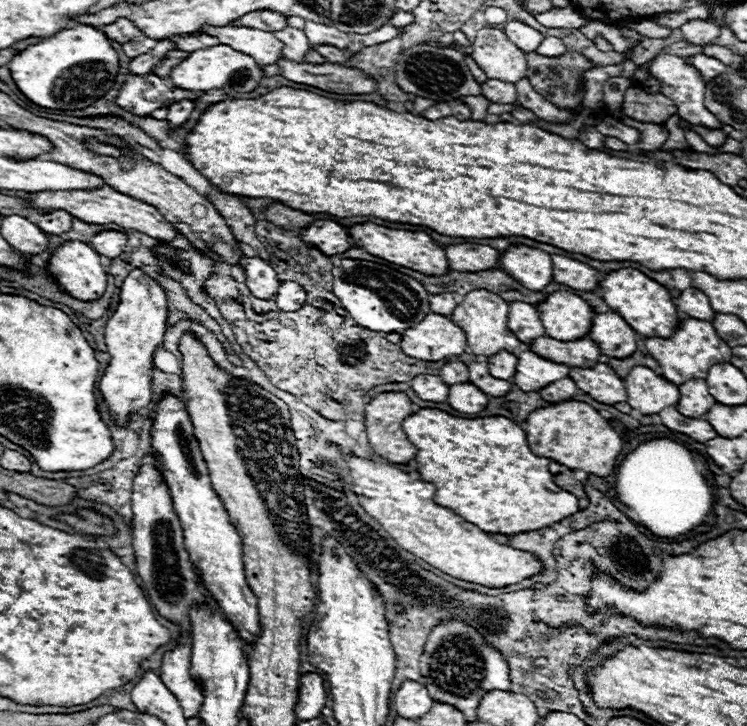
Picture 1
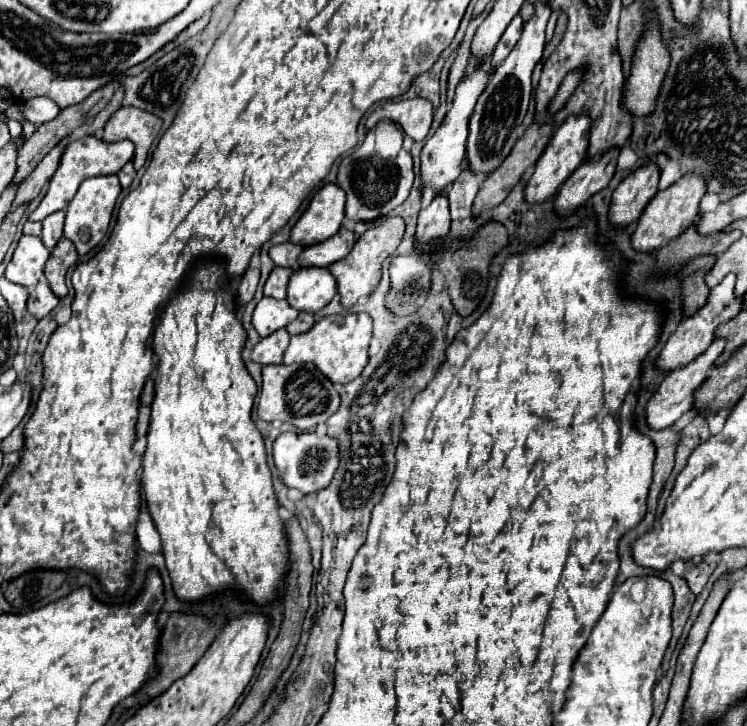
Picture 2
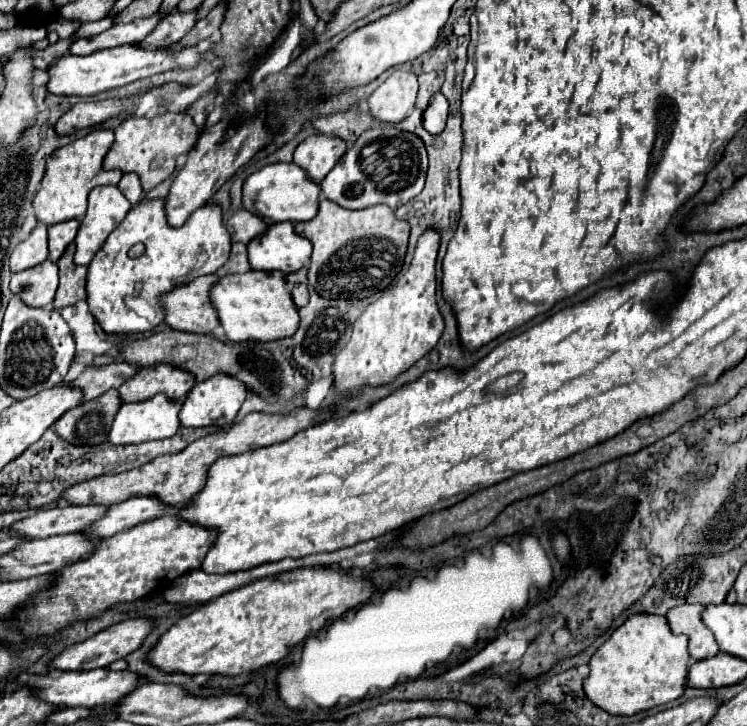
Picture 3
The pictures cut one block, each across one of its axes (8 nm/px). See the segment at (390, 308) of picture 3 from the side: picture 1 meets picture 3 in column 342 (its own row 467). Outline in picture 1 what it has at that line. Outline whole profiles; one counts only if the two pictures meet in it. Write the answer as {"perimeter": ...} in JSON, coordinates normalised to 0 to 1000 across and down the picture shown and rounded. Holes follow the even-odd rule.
{"perimeter":[[[466,628],[461,634],[469,645],[471,678],[479,683],[479,694],[485,694],[485,700],[506,716],[506,722],[525,744],[533,747],[535,755],[565,769],[576,780],[608,796],[656,810],[691,804],[704,793],[723,788],[726,780],[712,763],[661,747],[651,733],[627,722],[602,700],[581,694],[584,672],[576,664],[552,661],[544,650],[525,639],[509,639],[482,628]]]}

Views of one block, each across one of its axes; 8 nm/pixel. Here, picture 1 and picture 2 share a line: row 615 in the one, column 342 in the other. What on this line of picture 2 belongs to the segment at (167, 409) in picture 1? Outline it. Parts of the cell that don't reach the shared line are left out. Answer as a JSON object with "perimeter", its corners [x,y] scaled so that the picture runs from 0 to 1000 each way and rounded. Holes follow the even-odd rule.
{"perimeter":[[[458,311],[452,322],[442,325],[439,331],[410,339],[399,355],[399,366],[439,366],[469,350],[474,333],[477,333],[477,322],[463,311]]]}

